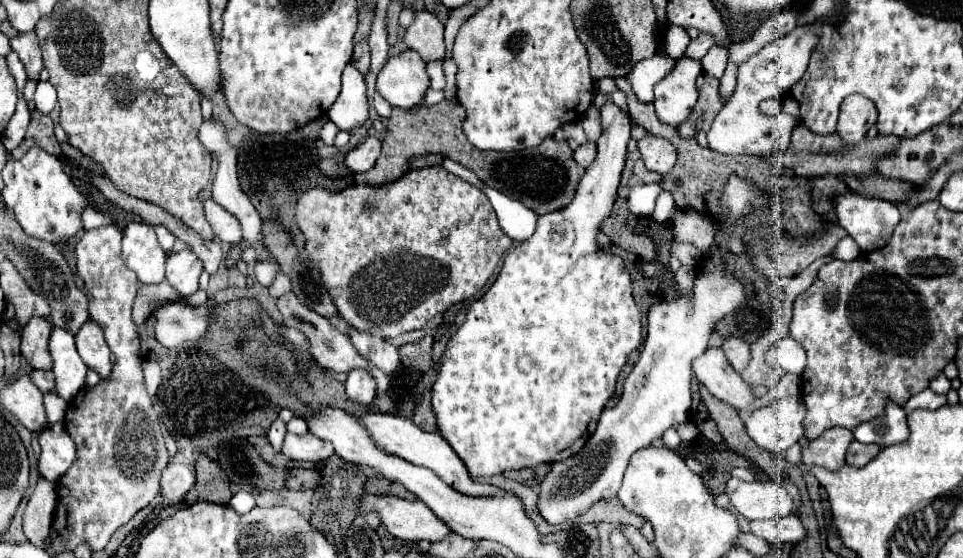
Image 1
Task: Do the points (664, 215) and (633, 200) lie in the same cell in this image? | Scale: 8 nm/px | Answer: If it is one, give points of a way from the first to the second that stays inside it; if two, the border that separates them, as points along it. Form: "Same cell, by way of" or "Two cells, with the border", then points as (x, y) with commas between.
Two cells, with the border (652, 217), (658, 196), (667, 191)

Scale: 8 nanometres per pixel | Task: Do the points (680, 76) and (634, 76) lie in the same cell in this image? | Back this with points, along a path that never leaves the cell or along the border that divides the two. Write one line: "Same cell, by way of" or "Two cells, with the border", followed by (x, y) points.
Two cells, with the border (653, 102), (654, 88), (659, 81), (665, 79), (673, 71), (676, 60)

